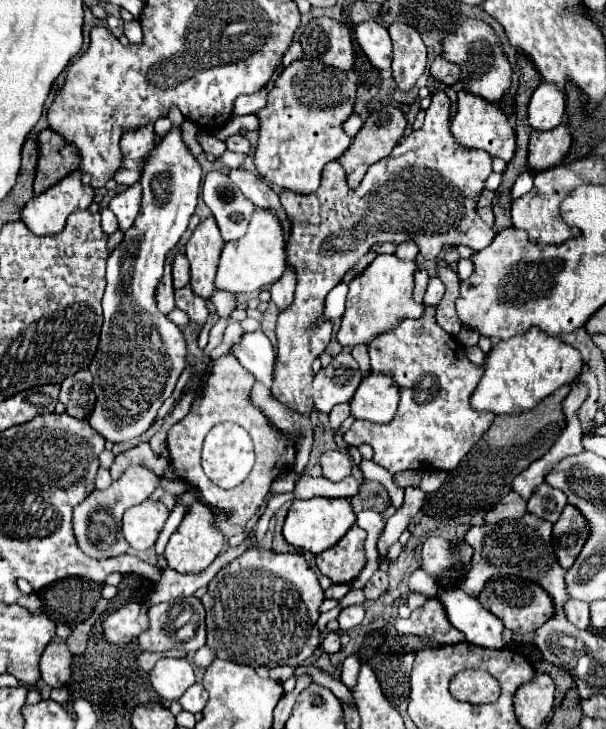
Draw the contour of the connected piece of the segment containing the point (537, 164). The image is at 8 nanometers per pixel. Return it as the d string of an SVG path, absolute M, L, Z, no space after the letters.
M560 124L558 128L550 132L536 132L530 134L530 150L528 150L528 166L534 172L558 166L560 160L570 150L570 130L566 124Z

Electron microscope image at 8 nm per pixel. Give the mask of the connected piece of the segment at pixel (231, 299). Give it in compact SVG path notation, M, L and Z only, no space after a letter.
M216 290L210 298L214 310L220 314L220 318L228 318L228 314L236 308L236 294L226 290Z

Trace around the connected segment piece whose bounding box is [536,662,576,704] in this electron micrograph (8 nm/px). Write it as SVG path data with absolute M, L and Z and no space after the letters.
M538 662L536 668L538 668L540 672L544 672L544 674L548 674L548 676L554 680L554 684L556 684L556 704L560 704L560 700L564 698L564 694L566 694L570 688L576 686L574 678L572 678L564 668L558 668L558 666L550 664L550 662Z

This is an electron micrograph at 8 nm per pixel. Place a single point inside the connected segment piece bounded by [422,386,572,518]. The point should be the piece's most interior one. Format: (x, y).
(512, 443)

